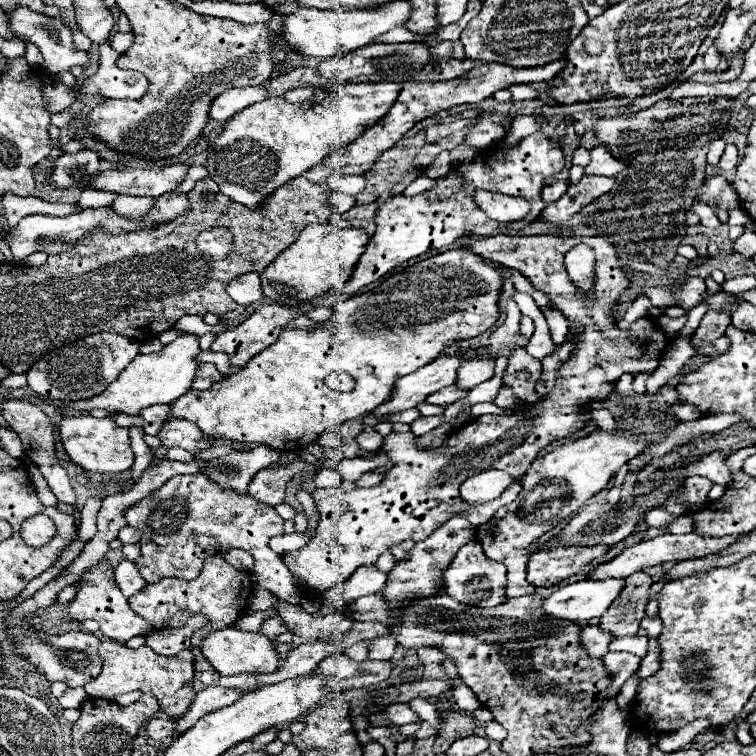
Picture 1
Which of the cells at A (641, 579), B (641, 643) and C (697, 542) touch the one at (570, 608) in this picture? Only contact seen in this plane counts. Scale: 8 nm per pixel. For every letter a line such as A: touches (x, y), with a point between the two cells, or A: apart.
A: touches (614, 601)
B: apart
C: touches (607, 578)

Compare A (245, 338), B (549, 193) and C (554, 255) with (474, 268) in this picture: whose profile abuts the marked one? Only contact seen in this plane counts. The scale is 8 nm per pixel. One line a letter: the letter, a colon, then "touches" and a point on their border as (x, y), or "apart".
A: touches (265, 348)
B: apart
C: touches (482, 257)

